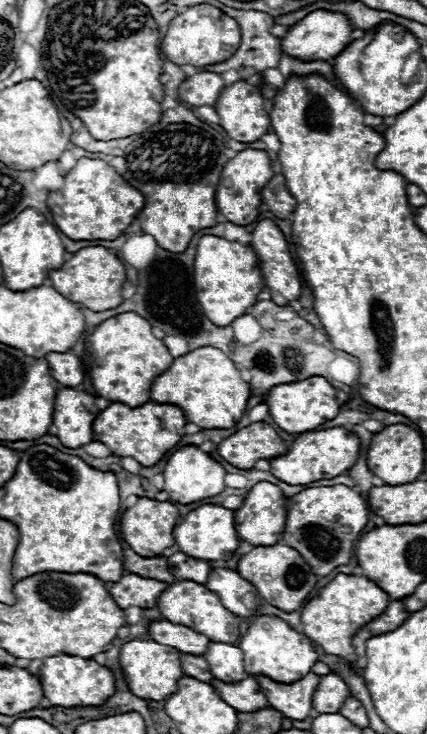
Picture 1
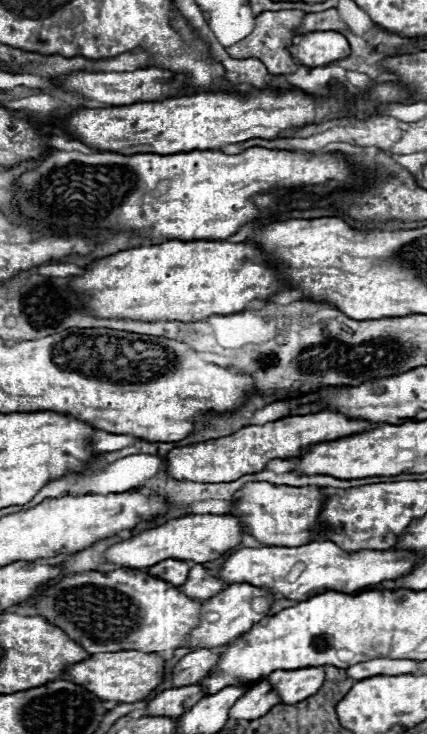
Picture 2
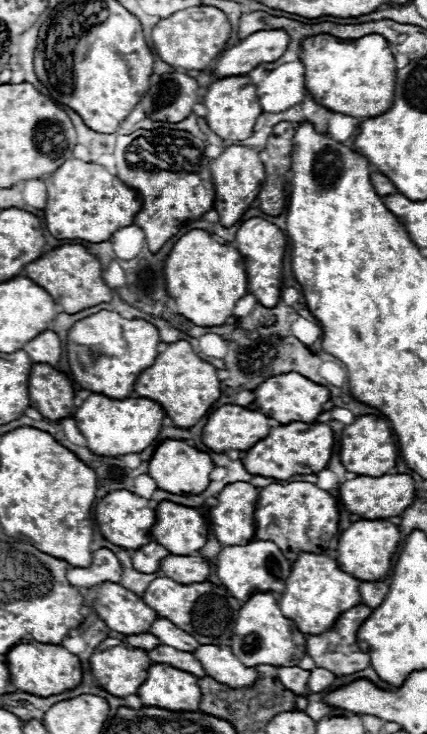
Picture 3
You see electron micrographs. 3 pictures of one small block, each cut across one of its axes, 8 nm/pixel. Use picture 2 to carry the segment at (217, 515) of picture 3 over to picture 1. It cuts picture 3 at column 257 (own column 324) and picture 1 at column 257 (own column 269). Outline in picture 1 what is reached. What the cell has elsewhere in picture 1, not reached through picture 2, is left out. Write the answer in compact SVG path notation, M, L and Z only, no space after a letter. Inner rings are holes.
M254 484L244 504L234 512L240 538L254 546L278 544L286 526L286 500L276 484Z

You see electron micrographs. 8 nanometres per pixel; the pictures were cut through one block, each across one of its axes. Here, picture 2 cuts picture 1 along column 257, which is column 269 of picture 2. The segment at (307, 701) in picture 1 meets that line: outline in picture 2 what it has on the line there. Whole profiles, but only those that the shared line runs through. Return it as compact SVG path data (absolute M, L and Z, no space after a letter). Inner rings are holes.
M298 668L298 670L274 670L268 680L278 690L284 704L298 704L306 696L314 696L322 688L324 668Z

